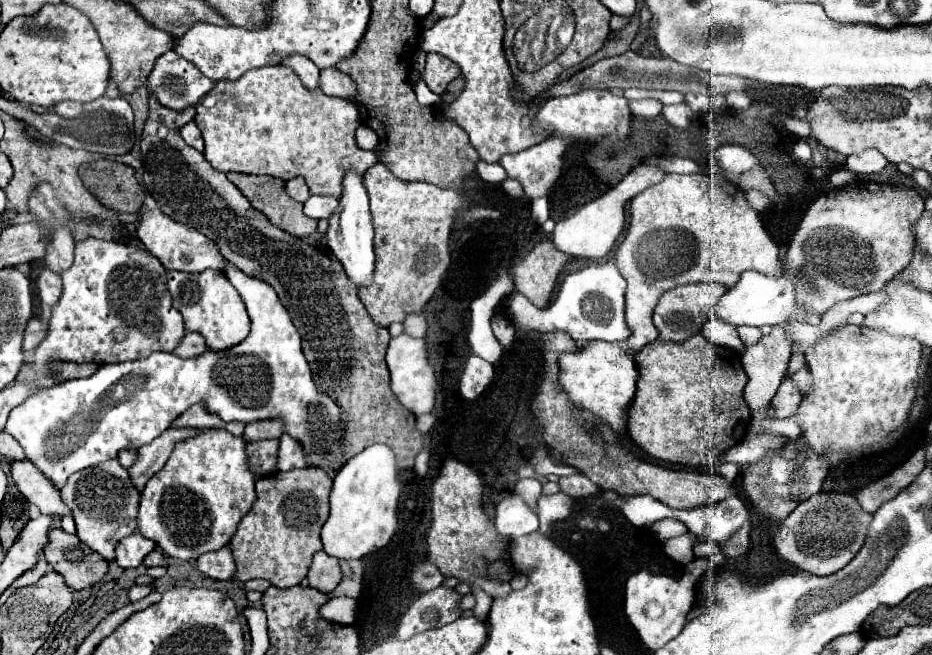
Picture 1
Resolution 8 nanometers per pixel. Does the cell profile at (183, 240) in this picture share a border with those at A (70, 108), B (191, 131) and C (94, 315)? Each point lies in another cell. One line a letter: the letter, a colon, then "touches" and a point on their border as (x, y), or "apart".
A: apart
B: apart
C: touches (152, 254)

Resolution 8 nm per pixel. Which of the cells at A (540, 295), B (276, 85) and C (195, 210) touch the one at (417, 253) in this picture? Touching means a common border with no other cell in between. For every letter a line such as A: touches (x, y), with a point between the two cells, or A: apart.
A: apart
B: touches (369, 168)
C: touches (367, 311)

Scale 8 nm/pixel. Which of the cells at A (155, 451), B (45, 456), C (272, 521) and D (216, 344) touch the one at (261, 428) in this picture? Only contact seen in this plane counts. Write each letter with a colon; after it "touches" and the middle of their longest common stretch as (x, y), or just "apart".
A: apart
B: touches (270, 418)
C: apart
D: apart

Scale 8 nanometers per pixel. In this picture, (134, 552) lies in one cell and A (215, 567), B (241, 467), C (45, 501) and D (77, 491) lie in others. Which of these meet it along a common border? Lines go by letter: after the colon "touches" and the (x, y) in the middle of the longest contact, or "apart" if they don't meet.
A: apart
B: touches (147, 538)
C: apart
D: touches (120, 540)

